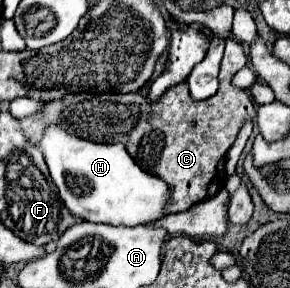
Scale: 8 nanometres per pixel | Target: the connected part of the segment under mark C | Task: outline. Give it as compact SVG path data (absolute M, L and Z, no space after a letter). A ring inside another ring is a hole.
M227 39L225 55L221 61L221 65L227 65L227 69L221 67L219 91L205 101L195 101L189 93L187 83L169 87L161 97L161 101L155 105L151 105L149 99L141 97L139 93L67 95L61 101L47 103L41 117L35 119L29 127L25 127L25 135L31 143L39 143L45 123L59 123L61 127L89 141L97 141L97 143L109 143L115 139L123 141L129 155L135 159L135 163L141 169L145 169L155 177L161 177L169 185L171 193L165 211L167 213L187 211L191 205L203 201L207 195L209 197L215 195L219 189L225 187L227 151L233 145L243 123L253 121L257 115L255 103L251 95L247 95L249 91L239 89L231 83L233 75L239 69L243 69L247 61L249 55L241 47L241 43ZM115 125L135 125L135 127L127 133L115 135Z

